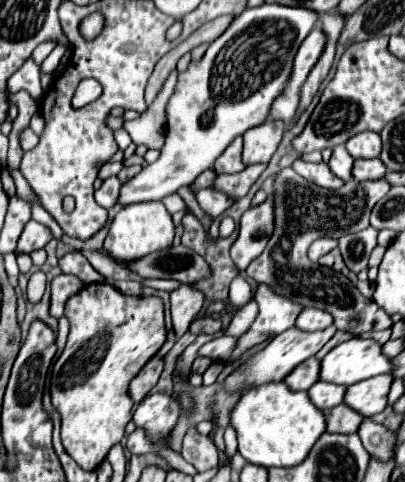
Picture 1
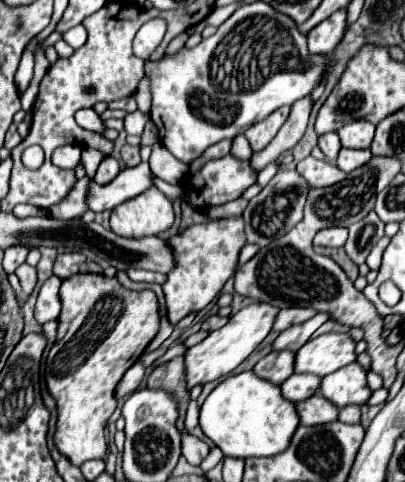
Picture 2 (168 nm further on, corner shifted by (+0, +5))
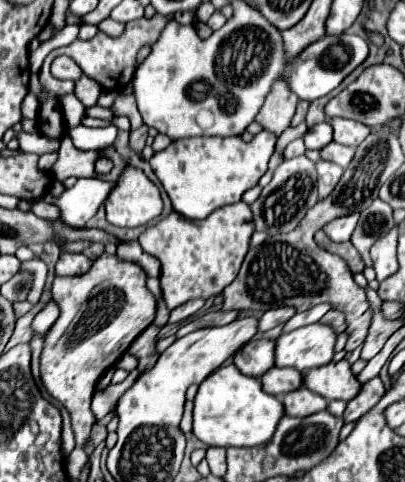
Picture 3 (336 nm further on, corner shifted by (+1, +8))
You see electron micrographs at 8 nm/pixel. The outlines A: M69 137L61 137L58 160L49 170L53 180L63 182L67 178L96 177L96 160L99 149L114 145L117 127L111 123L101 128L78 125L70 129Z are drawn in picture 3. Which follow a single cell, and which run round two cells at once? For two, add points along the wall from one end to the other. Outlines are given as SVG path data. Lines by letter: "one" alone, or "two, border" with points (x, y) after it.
A: two, border (69, 136), (71, 142), (79, 149), (96, 149), (98, 151)

